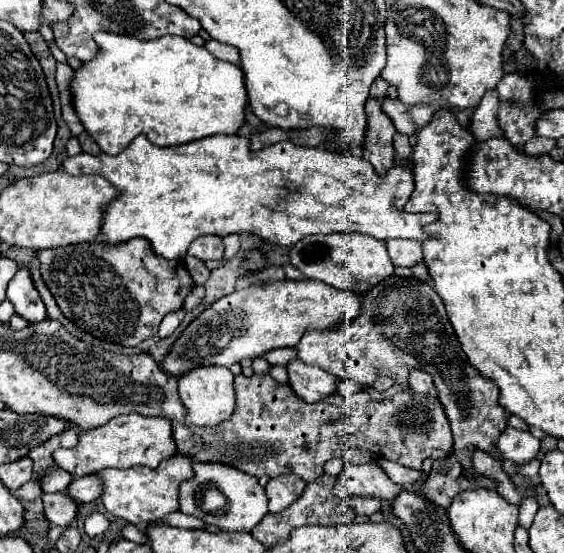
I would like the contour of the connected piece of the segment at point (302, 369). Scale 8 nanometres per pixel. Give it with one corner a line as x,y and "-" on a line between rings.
298,358
290,360
286,370
288,370
288,386
306,404
320,402
326,396
334,394
338,382
340,382
340,378
324,372
318,366
306,366

